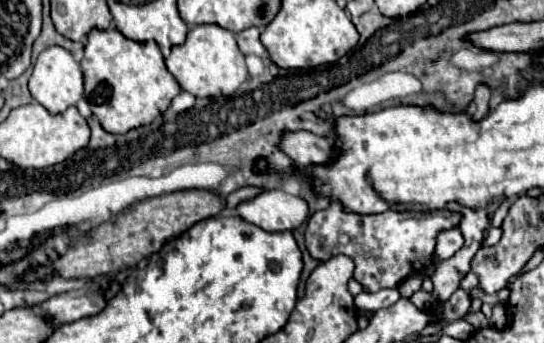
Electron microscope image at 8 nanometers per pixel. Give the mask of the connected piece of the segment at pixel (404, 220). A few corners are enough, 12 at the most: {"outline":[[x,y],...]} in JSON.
{"outline":[[451,211],[311,215],[305,247],[343,253],[375,293],[427,269]]}

